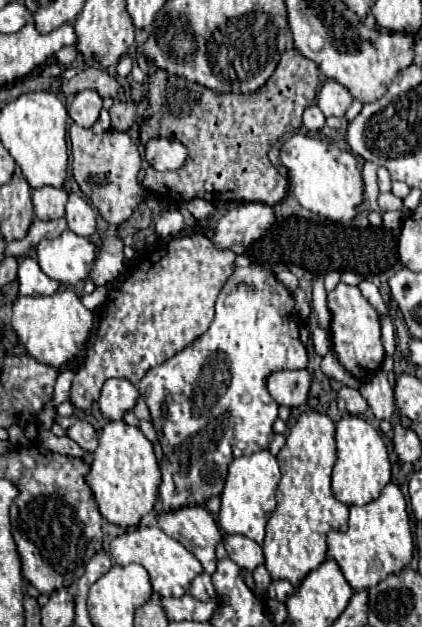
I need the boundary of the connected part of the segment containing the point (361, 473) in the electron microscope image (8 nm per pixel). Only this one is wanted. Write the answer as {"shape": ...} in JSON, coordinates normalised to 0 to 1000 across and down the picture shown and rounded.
{"shape":[[[820,663],[796,676],[796,718],[801,734],[787,750],[787,785],[796,797],[820,807],[891,797],[905,778],[924,769],[924,734],[900,689],[858,663]]]}

